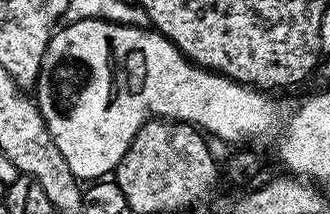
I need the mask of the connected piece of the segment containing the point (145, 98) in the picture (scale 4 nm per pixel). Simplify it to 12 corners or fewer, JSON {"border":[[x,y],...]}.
{"border":[[57,28],[34,100],[81,182],[150,118],[227,143],[280,121],[267,92],[151,28]]}

